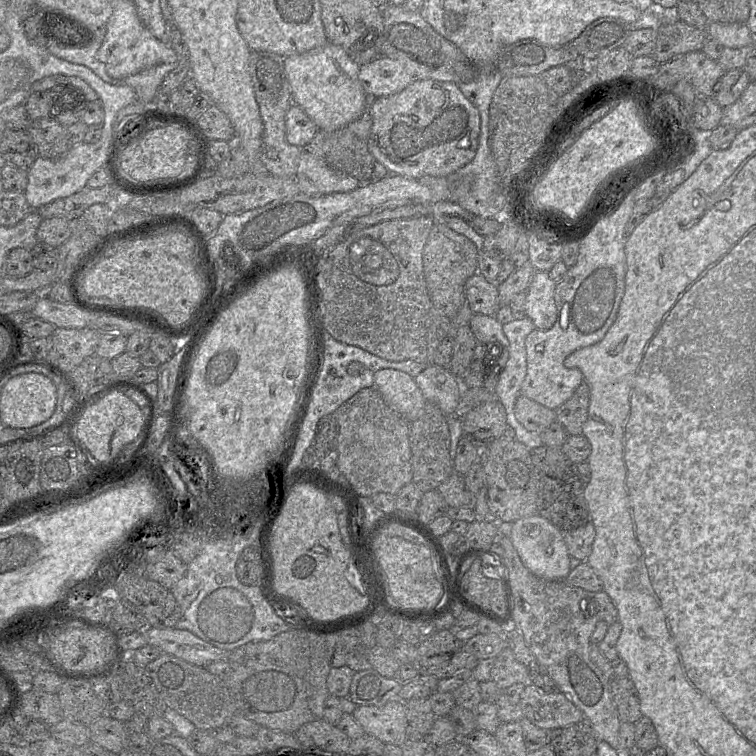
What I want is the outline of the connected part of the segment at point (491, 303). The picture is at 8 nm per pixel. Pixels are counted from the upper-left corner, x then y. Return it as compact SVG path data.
M480 273L466 281L465 298L473 314L495 316L500 308L496 283L488 281Z

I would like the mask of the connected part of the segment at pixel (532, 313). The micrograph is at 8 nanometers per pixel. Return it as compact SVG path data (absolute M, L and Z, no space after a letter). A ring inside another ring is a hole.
M536 271L526 290L526 316L533 322L535 329L549 330L555 324L555 287L556 283L549 272Z

